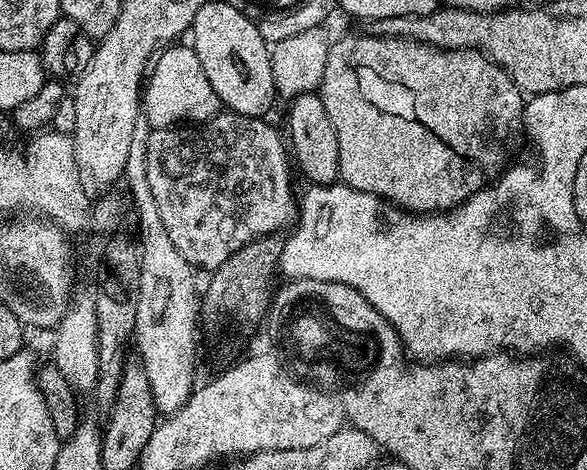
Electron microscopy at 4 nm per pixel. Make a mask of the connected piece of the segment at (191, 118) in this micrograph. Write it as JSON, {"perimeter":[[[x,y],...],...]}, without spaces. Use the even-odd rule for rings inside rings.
{"perimeter":[[[173,43],[155,57],[142,88],[142,116],[148,121],[149,129],[195,126],[212,116],[217,116],[221,110],[218,94],[214,94],[214,86],[210,86],[210,78],[206,78],[206,70],[202,70],[198,54],[187,43]]]}

